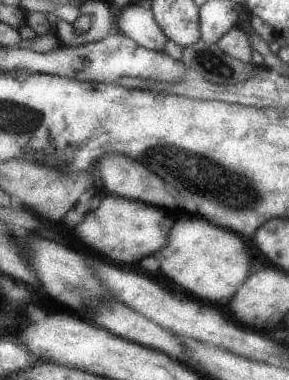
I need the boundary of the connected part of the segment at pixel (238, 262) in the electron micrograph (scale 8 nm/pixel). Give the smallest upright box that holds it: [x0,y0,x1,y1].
[152,213,249,305]

